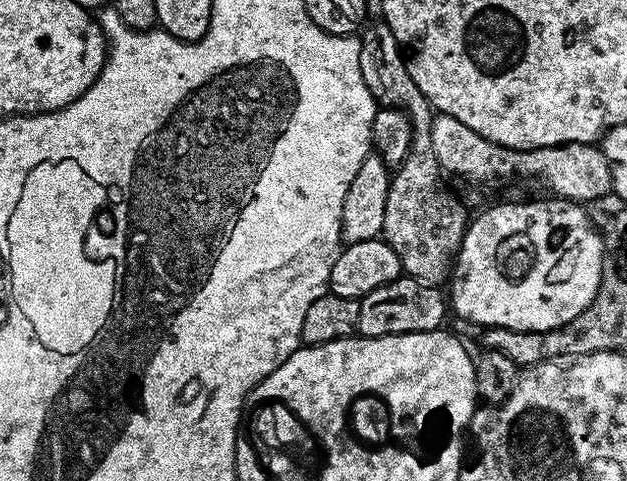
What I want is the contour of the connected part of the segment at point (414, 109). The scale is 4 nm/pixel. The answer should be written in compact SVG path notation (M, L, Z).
M384 22L371 24L359 36L361 41L359 70L363 70L363 82L367 82L367 86L378 105L386 108L402 108L409 115L409 121L413 127L411 150L407 154L403 166L392 173L389 182L387 211L383 214L381 236L391 246L391 250L395 250L395 254L399 254L399 262L404 275L412 276L421 284L441 286L450 279L471 216L470 213L465 213L464 206L451 193L444 192L441 189L443 169L440 162L435 158L435 150L431 148L431 122L435 115L433 105L423 94L423 90L419 90L419 86L415 86L415 82L411 82L409 66L406 57L403 55L401 45L397 43L395 34L391 34L391 30Z

